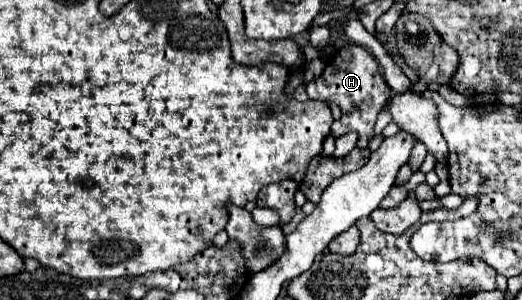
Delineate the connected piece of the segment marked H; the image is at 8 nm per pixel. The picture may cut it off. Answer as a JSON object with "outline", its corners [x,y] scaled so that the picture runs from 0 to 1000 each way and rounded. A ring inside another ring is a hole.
{"outline":[[[667,143],[648,177],[640,177],[636,197],[628,203],[621,243],[609,263],[594,270],[586,303],[590,303],[594,330],[598,323],[628,330],[655,363],[655,397],[636,410],[636,450],[663,450],[663,443],[678,437],[690,450],[686,490],[693,490],[693,497],[716,457],[720,383],[728,377],[728,363],[743,343],[743,330],[751,317],[747,283],[736,270],[736,257],[728,243],[724,203],[713,190],[713,177],[705,177],[701,163],[693,163],[682,143]]]}

